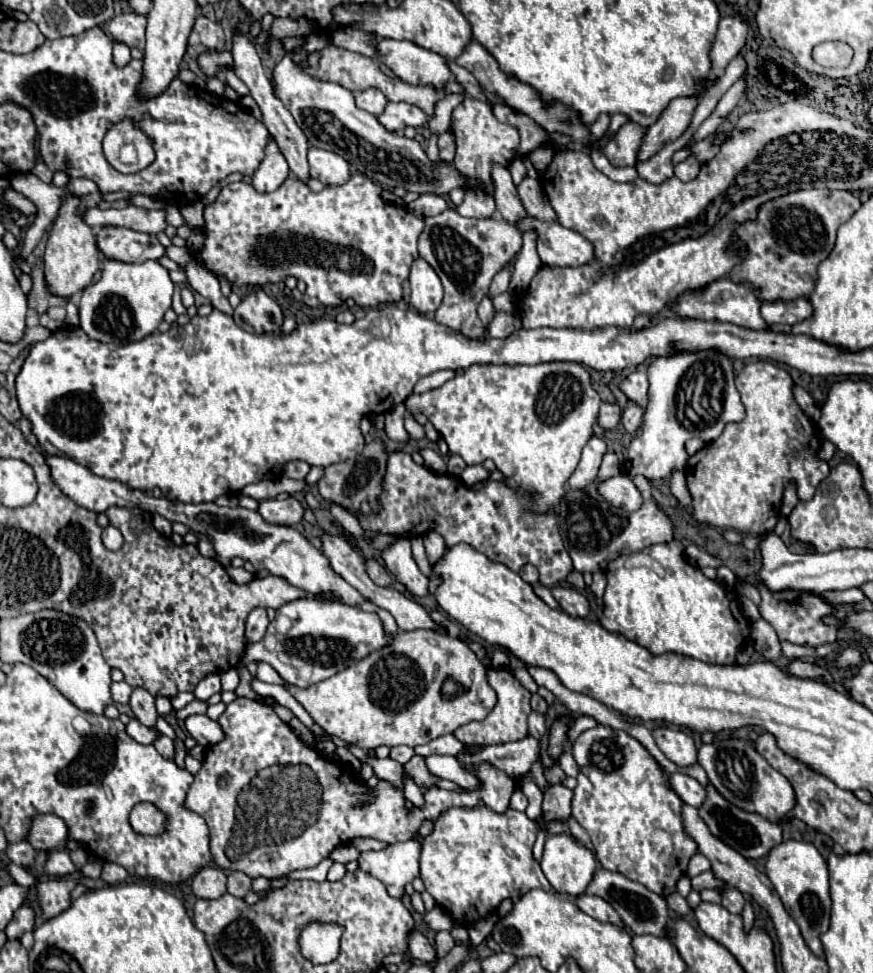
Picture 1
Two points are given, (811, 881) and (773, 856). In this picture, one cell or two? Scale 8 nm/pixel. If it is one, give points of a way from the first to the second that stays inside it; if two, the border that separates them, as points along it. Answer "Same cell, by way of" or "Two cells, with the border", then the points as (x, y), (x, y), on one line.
Same cell, by way of (799, 879)

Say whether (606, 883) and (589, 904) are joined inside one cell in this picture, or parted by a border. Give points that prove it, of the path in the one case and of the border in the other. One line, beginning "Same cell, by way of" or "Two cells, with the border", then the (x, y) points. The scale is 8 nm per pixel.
Two cells, with the border (586, 892), (590, 895), (598, 895), (598, 897), (610, 903), (624, 922), (625, 928)

